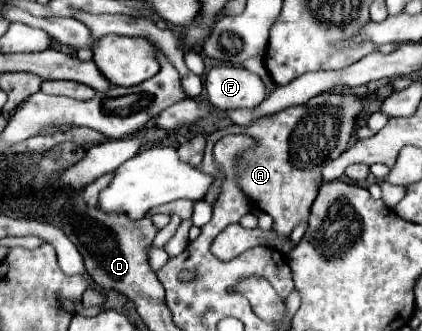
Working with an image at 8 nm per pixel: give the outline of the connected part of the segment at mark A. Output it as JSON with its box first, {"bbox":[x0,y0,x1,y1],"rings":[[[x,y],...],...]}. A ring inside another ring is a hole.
{"bbox":[201,94,365,236],"rings":[[[321,94],[311,98],[307,104],[291,106],[273,116],[259,118],[257,122],[241,128],[227,126],[215,130],[207,136],[207,146],[201,162],[201,170],[207,172],[207,154],[211,154],[213,144],[225,134],[249,134],[255,146],[241,152],[235,164],[237,186],[243,190],[251,202],[273,218],[273,232],[279,236],[289,236],[295,224],[307,222],[309,208],[317,196],[321,180],[321,166],[335,160],[349,144],[361,110],[365,108],[365,96],[345,96],[345,94]]]}

